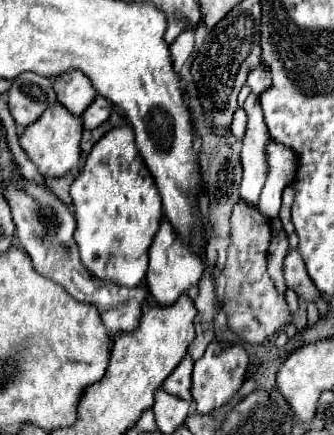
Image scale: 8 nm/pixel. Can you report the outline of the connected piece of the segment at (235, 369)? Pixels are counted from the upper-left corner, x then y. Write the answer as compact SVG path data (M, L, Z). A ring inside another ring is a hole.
M211 341L203 357L197 359L193 365L191 399L195 403L195 411L211 413L213 409L219 409L223 403L227 403L239 391L245 379L245 369L247 369L247 353L243 351L241 345L225 345L219 341Z

